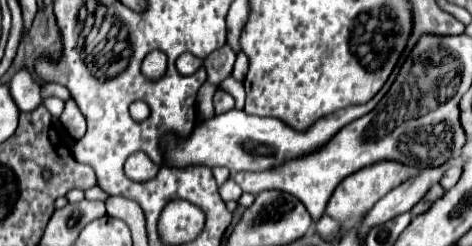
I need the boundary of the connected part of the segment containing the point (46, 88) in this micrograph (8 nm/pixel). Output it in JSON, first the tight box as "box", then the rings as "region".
{"box":[41,83,71,101],"region":[[[41,83],[41,97],[59,97],[63,101],[67,101],[71,95],[69,91],[63,87],[63,85],[57,85],[57,83]]]}

